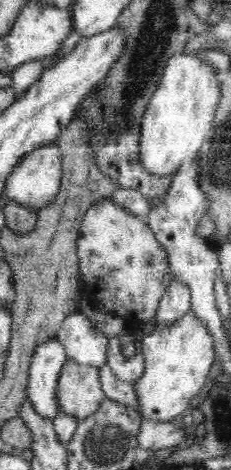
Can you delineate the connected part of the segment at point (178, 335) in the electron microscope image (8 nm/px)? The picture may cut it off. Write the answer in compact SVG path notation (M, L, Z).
M189 310L175 323L164 328L156 328L153 332L143 335L142 352L145 360L145 372L134 383L138 397L140 416L147 421L173 421L178 415L188 414L191 410L191 400L202 391L208 377L211 365L215 363L215 340L205 327L205 322Z

